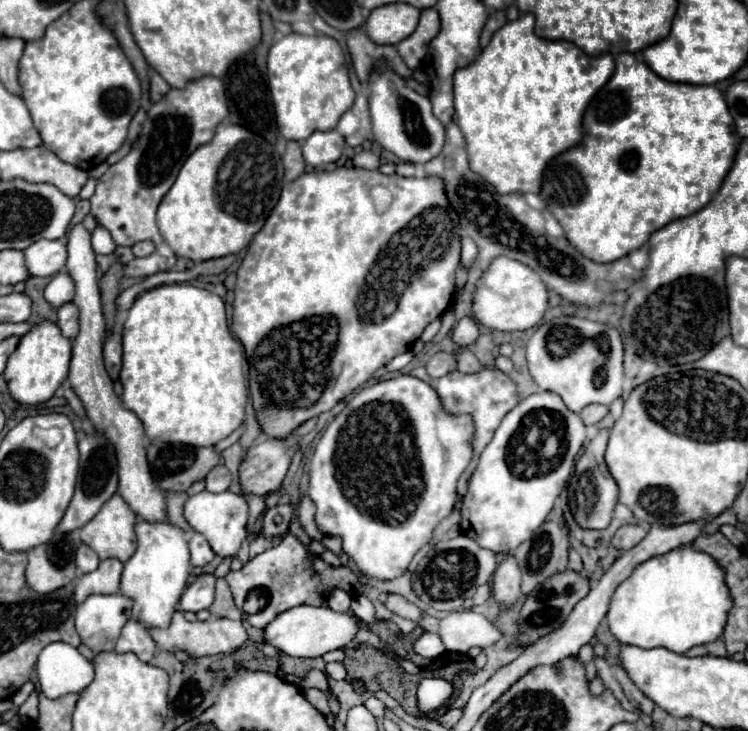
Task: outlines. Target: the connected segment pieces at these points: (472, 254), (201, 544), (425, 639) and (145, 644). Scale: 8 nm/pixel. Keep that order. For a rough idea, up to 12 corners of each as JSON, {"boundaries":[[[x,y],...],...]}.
{"boundaries":[[[462,237],[462,265],[468,269],[476,259],[476,243]],[[204,535],[190,539],[190,561],[204,567],[214,559]],[[424,633],[414,651],[422,657],[444,653],[436,633]],[[134,619],[122,627],[116,653],[152,659],[156,643]]]}

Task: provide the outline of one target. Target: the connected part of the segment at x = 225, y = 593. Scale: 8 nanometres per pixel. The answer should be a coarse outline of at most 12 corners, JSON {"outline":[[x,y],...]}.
{"outline":[[216,579],[216,599],[208,609],[216,617],[226,617],[234,607],[228,583]]}

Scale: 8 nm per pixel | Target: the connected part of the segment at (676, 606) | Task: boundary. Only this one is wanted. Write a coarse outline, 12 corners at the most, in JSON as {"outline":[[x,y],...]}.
{"outline":[[686,543],[640,563],[606,621],[624,645],[716,641],[724,567]]}

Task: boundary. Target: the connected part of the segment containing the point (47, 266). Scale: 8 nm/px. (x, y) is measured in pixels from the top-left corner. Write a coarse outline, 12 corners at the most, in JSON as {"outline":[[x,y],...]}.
{"outline":[[40,239],[26,251],[30,275],[50,277],[66,265],[62,239]]}

